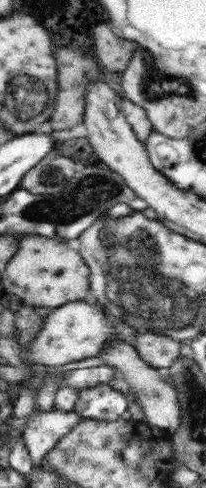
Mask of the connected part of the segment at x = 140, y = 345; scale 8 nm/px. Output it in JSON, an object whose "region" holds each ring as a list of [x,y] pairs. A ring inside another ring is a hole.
{"region":[[[139,332],[133,346],[144,362],[160,371],[166,371],[184,352],[179,343],[179,340],[169,336]]]}

